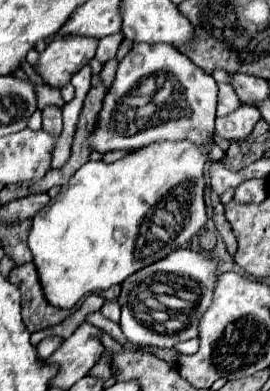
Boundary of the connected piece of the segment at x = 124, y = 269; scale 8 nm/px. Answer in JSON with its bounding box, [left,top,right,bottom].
[28,140,224,308]

